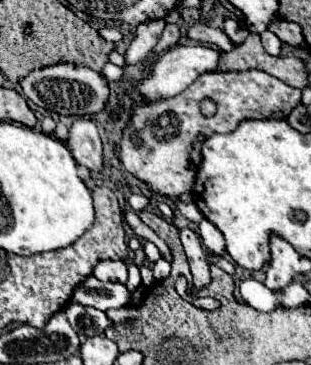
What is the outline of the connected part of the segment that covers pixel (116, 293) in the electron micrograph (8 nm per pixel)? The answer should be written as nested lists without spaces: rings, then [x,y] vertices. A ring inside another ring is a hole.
[[[92,275],[86,281],[82,281],[72,295],[74,303],[90,305],[90,307],[96,307],[100,311],[124,307],[124,305],[128,305],[128,299],[132,299],[132,291],[126,285],[104,283]]]

